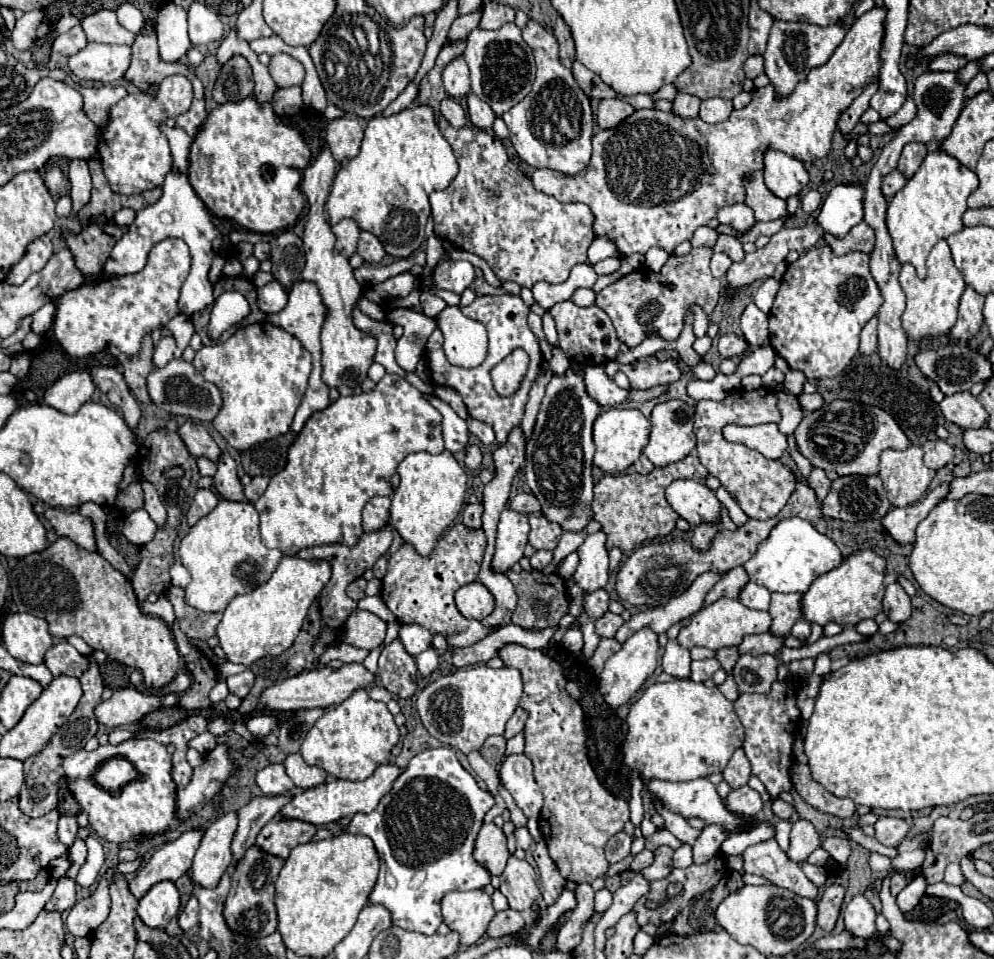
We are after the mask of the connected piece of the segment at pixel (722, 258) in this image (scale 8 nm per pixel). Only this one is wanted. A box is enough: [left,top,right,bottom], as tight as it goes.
[711,254,733,278]

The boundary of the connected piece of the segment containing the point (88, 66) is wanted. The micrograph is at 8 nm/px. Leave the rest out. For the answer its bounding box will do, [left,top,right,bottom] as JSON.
[69,44,131,83]

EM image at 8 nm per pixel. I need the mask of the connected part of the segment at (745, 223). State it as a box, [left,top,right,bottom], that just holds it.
[717,204,755,232]

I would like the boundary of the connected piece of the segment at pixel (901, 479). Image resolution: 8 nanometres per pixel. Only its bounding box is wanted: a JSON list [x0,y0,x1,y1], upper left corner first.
[879,446,935,506]

